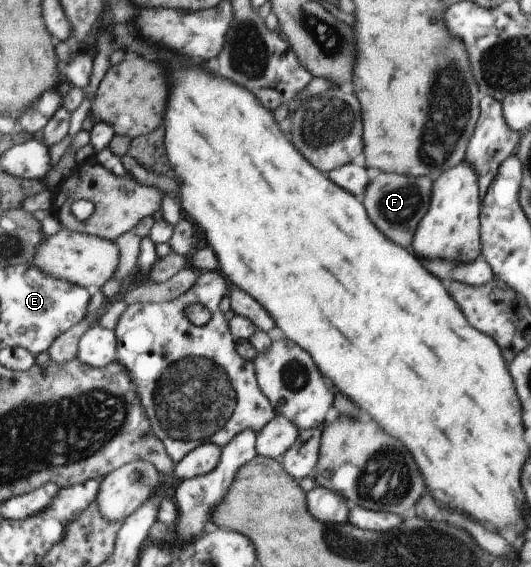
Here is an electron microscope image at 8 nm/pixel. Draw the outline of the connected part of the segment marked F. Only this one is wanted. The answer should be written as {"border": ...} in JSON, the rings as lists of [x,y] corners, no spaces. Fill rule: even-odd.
{"border":[[[380,172],[374,179],[367,183],[361,201],[365,203],[365,209],[369,209],[369,217],[373,217],[373,225],[385,233],[391,241],[397,241],[397,245],[405,245],[405,249],[415,239],[416,228],[419,227],[432,197],[432,179],[428,176],[406,176],[394,173]]]}

